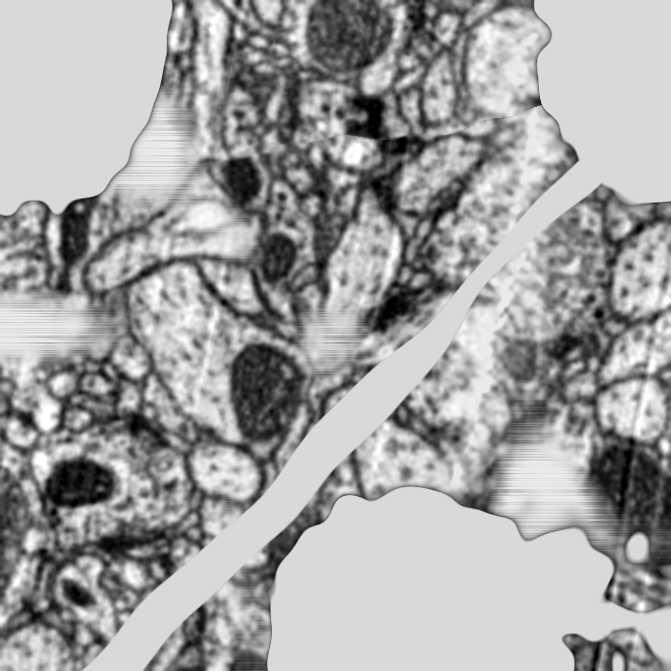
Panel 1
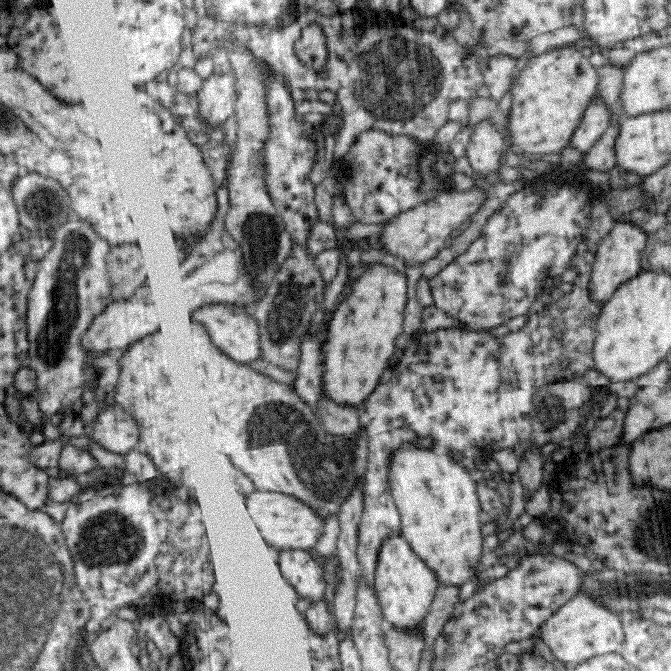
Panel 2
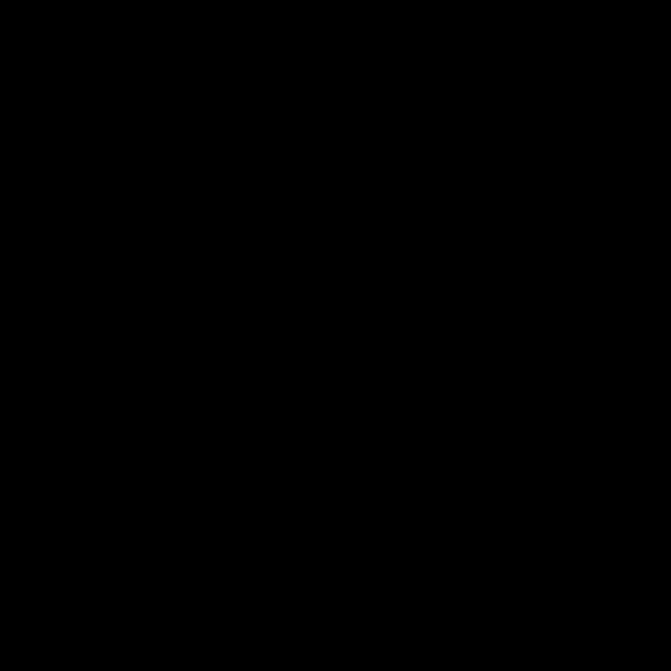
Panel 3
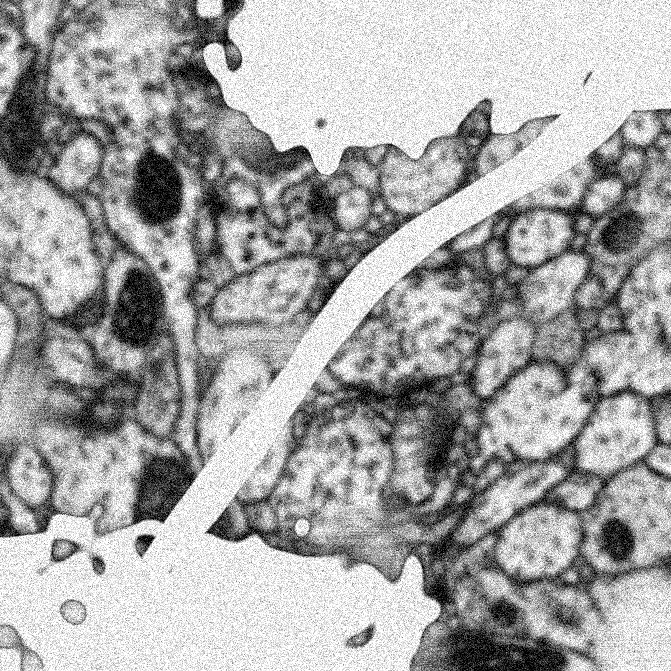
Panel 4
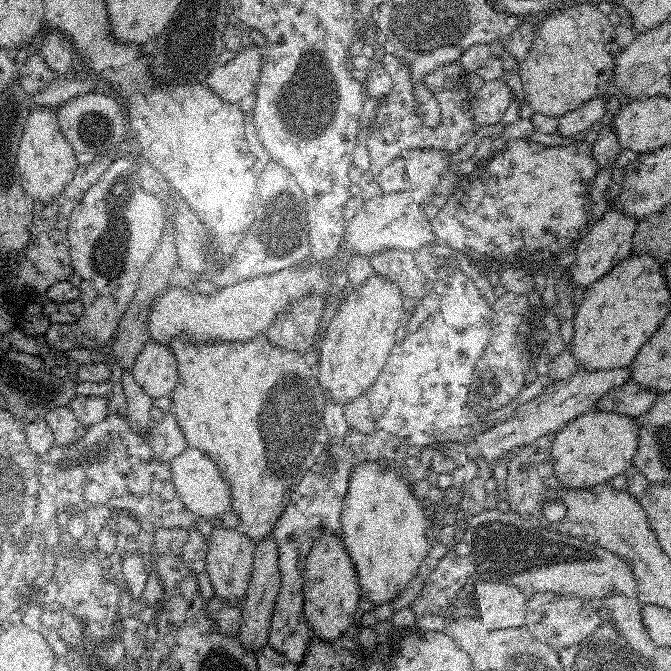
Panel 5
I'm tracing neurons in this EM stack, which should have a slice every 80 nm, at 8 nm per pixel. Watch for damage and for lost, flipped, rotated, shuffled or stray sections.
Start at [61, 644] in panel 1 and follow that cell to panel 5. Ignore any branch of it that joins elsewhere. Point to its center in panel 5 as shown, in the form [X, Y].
[17, 668]

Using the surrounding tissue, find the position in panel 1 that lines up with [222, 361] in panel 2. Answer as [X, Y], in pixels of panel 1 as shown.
[211, 307]

